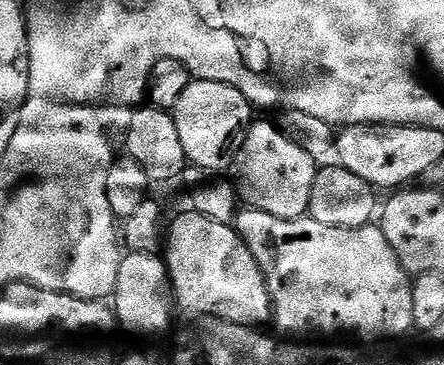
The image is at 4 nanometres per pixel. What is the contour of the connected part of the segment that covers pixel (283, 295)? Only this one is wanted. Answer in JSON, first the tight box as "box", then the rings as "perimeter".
{"box":[232,207,414,339],"perimeter":[[[249,207],[243,208],[238,216],[232,222],[239,235],[246,241],[248,251],[260,263],[262,274],[266,277],[270,298],[274,304],[274,316],[272,318],[273,328],[278,328],[280,332],[287,333],[287,338],[298,339],[294,337],[398,337],[401,333],[411,332],[414,329],[414,320],[412,319],[412,287],[410,286],[412,277],[406,273],[397,259],[396,251],[392,251],[392,243],[384,235],[384,231],[377,224],[371,223],[360,227],[359,229],[345,229],[344,227],[324,227],[324,223],[316,223],[316,219],[304,216],[298,217],[295,221],[280,219],[268,215],[259,209]]]}

